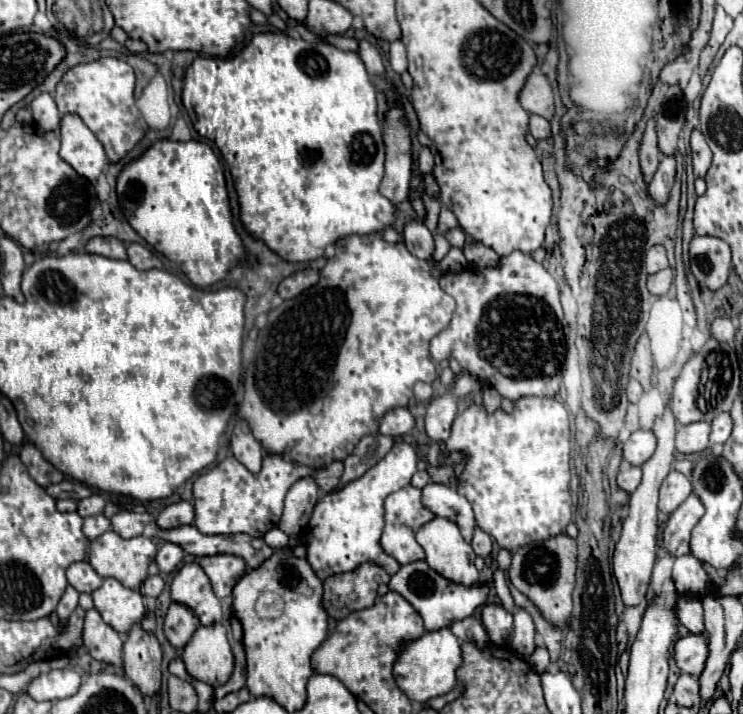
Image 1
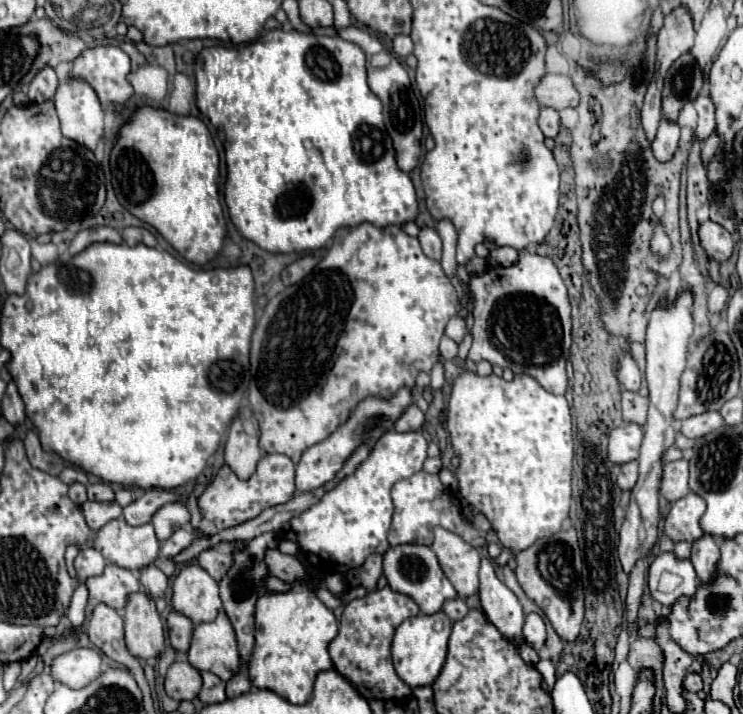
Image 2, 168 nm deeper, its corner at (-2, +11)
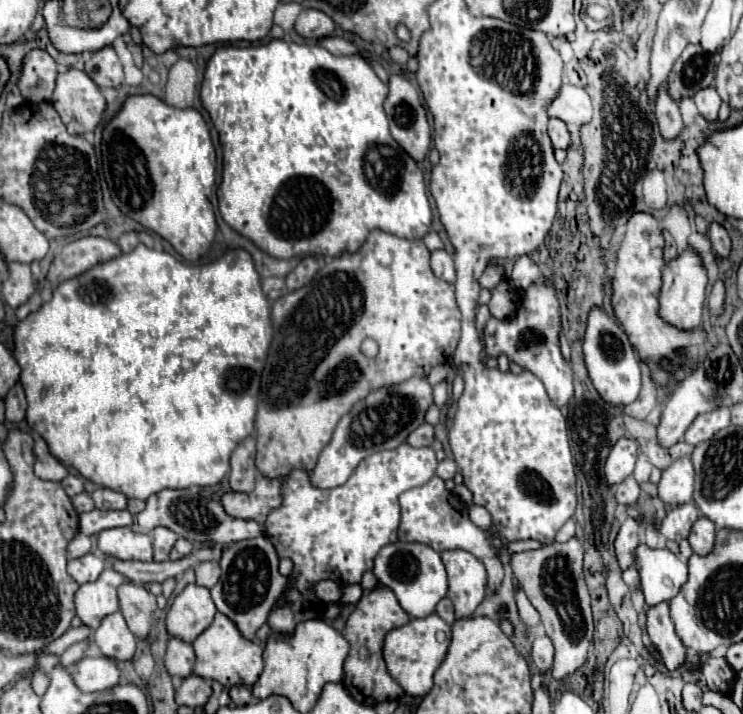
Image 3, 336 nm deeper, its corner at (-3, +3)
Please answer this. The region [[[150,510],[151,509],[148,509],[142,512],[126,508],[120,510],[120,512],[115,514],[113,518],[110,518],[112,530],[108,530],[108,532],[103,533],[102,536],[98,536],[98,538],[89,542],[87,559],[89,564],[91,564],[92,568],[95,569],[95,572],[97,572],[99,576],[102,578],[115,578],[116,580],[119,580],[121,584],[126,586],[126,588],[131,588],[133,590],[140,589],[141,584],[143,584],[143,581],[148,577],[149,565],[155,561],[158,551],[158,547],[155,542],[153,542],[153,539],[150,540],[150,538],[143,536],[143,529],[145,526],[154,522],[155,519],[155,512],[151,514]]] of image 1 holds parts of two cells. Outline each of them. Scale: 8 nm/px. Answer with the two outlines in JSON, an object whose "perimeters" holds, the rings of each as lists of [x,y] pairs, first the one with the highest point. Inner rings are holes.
{"perimeters":[[[[126,508],[120,510],[120,512],[115,514],[113,518],[110,518],[112,530],[117,532],[119,536],[125,539],[136,538],[137,536],[143,535],[143,529],[145,526],[147,526],[147,524],[151,524],[151,522],[154,522],[155,519],[155,512],[151,514],[150,510],[151,509],[148,509],[142,512],[133,511]]],[[[108,530],[102,536],[98,536],[98,538],[89,542],[87,559],[95,572],[102,578],[115,578],[126,588],[137,590],[148,577],[149,565],[155,561],[157,551],[158,547],[153,539],[150,540],[143,535],[125,539],[114,530]]]]}

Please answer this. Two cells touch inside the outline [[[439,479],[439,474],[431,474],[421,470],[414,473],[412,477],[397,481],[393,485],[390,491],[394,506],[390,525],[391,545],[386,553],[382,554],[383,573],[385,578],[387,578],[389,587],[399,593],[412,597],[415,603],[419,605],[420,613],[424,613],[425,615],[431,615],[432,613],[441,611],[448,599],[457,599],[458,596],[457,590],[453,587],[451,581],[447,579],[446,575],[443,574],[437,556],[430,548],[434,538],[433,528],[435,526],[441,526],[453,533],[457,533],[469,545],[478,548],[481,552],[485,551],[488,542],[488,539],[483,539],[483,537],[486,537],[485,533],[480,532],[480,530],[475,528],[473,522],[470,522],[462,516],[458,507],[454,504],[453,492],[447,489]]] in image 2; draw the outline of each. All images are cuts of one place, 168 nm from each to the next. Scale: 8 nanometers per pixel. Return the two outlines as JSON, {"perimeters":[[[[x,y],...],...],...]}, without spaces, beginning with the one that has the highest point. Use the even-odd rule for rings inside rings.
{"perimeters":[[[[425,471],[414,473],[408,479],[397,481],[393,485],[390,494],[393,500],[394,512],[391,520],[391,546],[396,545],[425,545],[431,546],[433,542],[433,528],[441,526],[461,536],[472,547],[479,551],[485,551],[488,539],[485,533],[475,528],[473,522],[464,518],[458,507],[454,504],[453,492],[447,489],[441,481],[439,474],[431,474]]],[[[396,545],[389,546],[386,553],[382,554],[383,573],[389,587],[409,595],[419,605],[420,613],[431,615],[442,610],[443,605],[448,599],[457,599],[457,590],[443,574],[437,556],[433,553],[430,546],[425,545]]]]}

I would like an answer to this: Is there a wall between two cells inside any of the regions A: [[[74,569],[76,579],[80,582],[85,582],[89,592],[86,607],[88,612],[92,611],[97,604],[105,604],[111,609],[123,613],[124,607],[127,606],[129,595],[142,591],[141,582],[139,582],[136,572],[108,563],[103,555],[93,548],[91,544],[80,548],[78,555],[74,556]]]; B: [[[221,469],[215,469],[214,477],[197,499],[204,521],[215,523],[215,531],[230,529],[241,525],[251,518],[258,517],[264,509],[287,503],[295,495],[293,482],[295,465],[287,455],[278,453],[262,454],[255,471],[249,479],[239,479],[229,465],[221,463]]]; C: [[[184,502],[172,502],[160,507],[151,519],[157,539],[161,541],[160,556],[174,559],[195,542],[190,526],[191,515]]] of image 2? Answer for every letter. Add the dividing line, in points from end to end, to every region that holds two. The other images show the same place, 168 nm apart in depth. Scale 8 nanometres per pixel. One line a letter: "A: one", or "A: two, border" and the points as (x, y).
A: two, border (108, 563), (101, 573), (89, 576), (83, 581)
B: one
C: two, border (190, 528), (177, 528), (162, 542)

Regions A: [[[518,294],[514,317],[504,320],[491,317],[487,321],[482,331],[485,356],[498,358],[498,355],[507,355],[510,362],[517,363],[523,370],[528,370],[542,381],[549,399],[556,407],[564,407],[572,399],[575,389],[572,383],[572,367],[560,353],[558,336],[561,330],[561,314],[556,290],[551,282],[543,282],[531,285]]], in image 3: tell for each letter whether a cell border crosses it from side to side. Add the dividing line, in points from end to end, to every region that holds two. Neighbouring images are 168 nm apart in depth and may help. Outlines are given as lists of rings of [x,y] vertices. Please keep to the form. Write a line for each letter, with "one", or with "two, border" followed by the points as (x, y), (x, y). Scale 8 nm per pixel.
A: one

